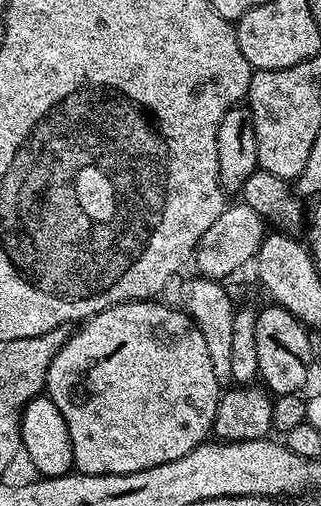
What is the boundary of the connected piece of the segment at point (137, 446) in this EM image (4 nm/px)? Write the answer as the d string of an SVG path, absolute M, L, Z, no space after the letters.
M156 299L147 301L124 301L121 305L96 313L79 326L80 329L69 336L68 342L56 352L48 368L46 395L62 411L62 419L66 419L66 427L70 431L70 443L74 451L72 464L75 472L86 475L126 475L134 471L146 471L150 467L158 467L162 463L170 463L174 459L182 459L194 447L205 444L206 438L213 432L216 408L222 394L222 386L214 375L214 366L210 361L209 348L203 333L183 308L171 309L168 305L159 305Z

